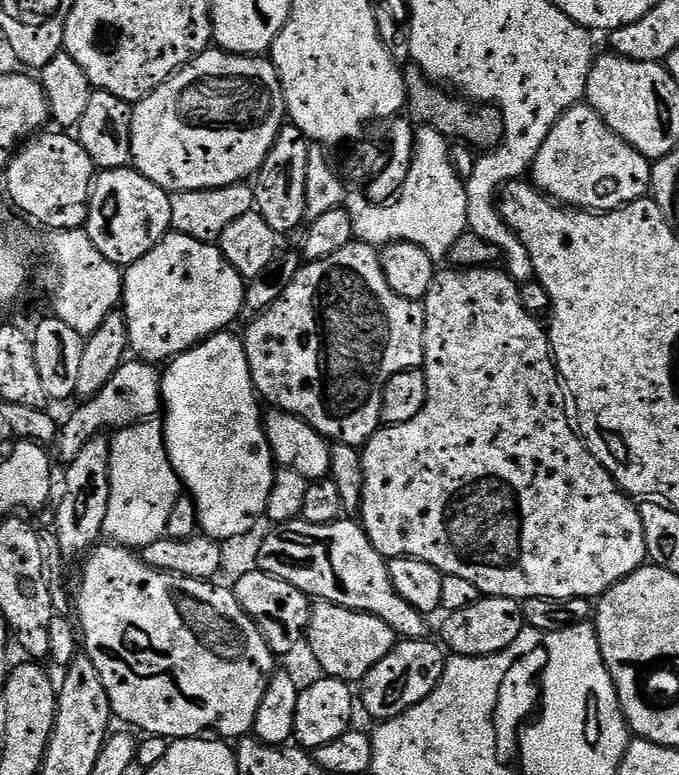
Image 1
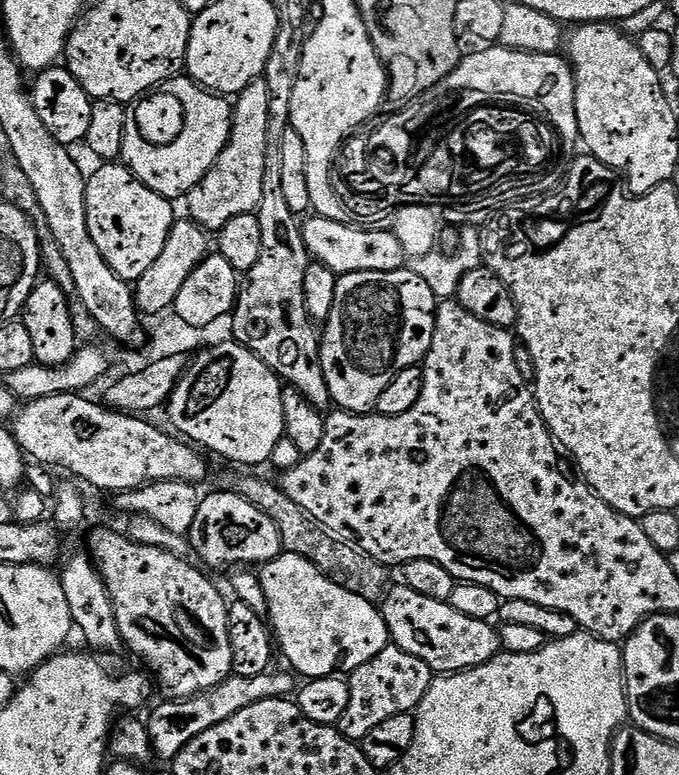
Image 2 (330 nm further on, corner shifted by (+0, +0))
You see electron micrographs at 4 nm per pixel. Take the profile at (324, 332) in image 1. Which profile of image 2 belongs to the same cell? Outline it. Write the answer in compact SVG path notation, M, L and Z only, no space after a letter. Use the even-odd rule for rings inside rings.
M411 267L393 272L345 272L337 279L334 310L322 324L320 365L330 386L332 404L341 412L368 414L375 409L378 398L402 370L417 367L432 349L438 301L434 290L418 278Z

